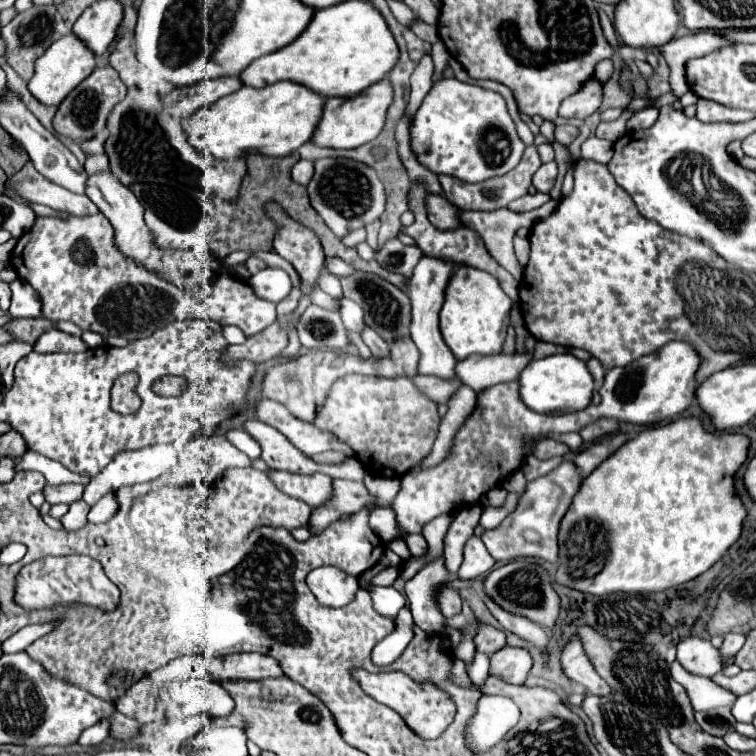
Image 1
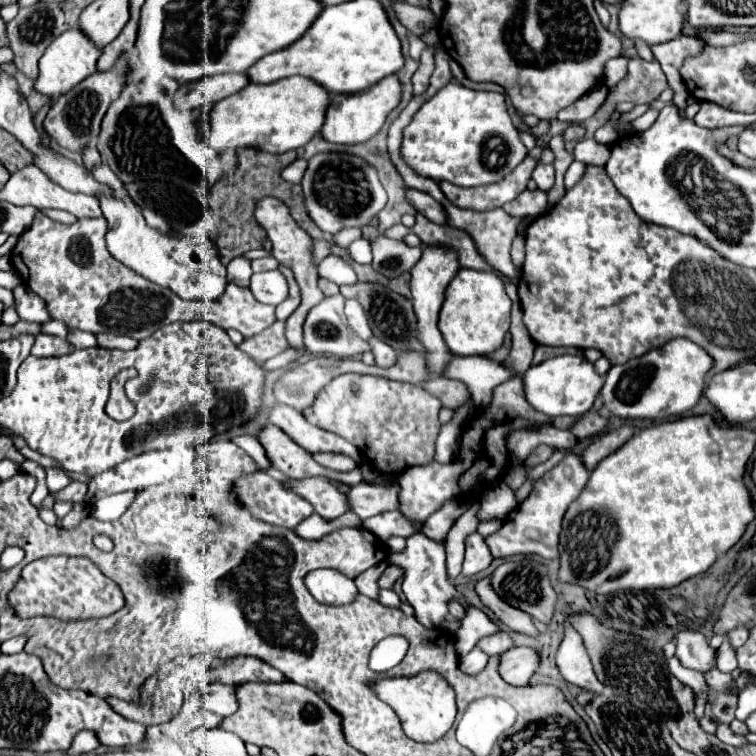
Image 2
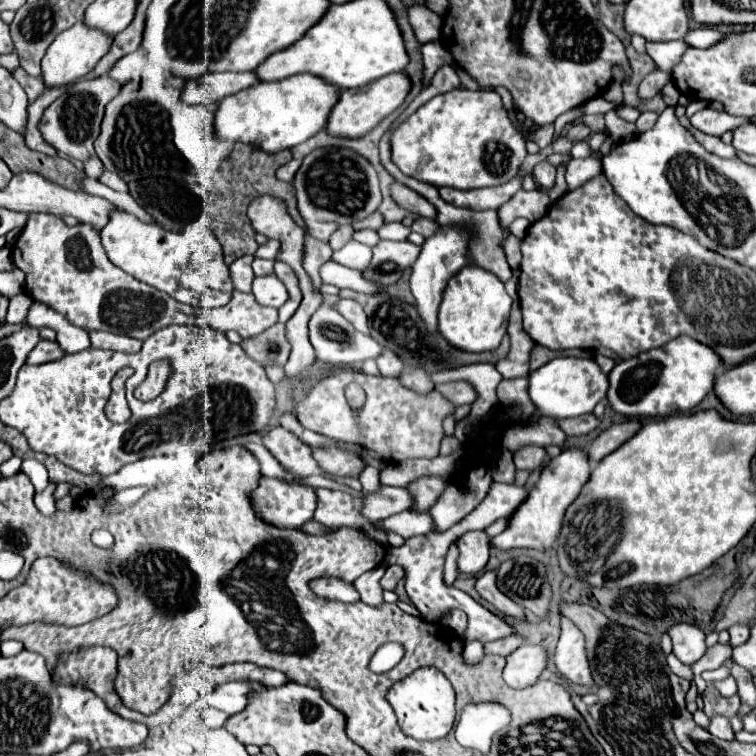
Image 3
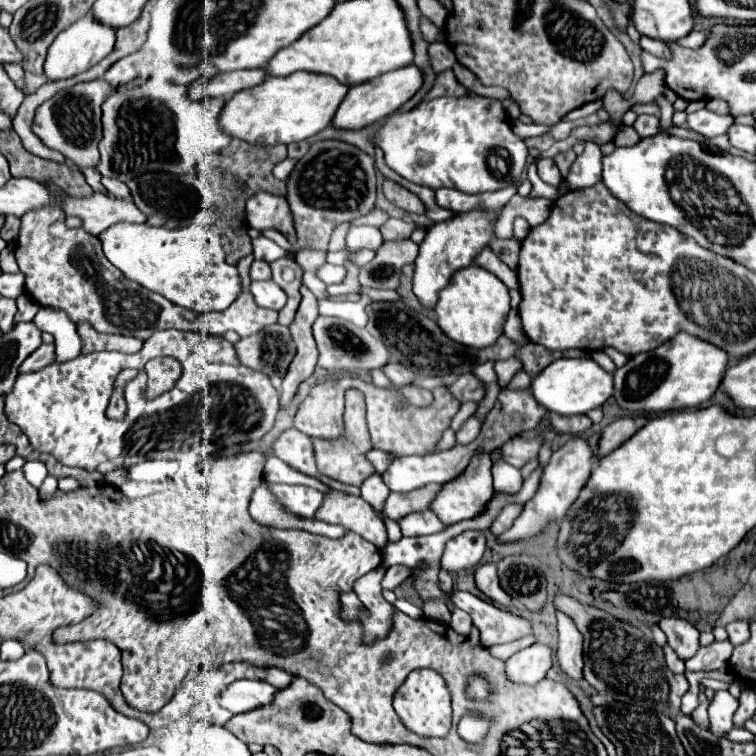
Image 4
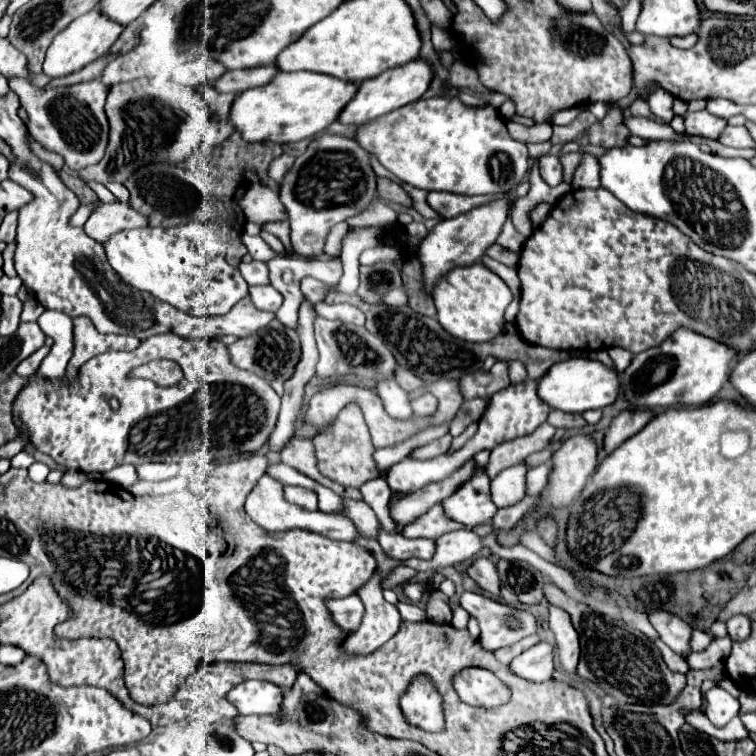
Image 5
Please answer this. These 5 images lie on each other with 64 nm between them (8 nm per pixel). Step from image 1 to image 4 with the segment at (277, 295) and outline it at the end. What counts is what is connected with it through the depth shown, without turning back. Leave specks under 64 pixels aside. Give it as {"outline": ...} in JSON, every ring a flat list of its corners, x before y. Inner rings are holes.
{"outline":[[266,280,266,282,252,282,250,292,252,292,256,304,262,306,262,308,280,310,280,308,286,304,286,296,284,296,282,288,278,288,278,284,274,284,272,280]]}

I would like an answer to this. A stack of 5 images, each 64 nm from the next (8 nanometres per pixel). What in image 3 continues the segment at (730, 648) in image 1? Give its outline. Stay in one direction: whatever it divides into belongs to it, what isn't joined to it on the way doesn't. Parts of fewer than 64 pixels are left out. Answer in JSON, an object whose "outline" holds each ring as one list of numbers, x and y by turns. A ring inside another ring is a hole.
{"outline":[[734,624,732,628,728,628,728,634,730,634,730,644,738,646,738,644,744,644,748,640,750,628,746,624]]}

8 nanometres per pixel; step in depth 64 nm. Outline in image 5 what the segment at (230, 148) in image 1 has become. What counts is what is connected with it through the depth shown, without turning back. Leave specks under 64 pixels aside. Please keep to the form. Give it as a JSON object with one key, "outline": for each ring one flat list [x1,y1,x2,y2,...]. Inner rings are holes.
{"outline":[[280,72,276,80,268,82,266,86,242,92,230,110,230,122,248,142,298,142,330,126,340,116,344,106,356,96,356,92,358,84,336,80,328,74]]}

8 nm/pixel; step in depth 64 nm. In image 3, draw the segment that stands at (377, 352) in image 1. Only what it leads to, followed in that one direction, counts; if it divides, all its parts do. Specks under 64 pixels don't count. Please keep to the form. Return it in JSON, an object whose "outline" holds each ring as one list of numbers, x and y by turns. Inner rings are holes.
{"outline":[[384,352,376,362,378,362,378,370,382,372,382,376,400,378,400,372,404,372,404,362,396,358,396,354,392,352]]}

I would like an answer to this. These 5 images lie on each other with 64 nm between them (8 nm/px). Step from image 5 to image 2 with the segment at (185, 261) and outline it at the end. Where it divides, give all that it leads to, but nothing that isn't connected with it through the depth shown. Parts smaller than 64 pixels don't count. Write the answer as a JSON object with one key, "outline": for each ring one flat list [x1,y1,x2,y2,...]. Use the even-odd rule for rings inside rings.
{"outline":[[98,196,102,204,104,218,108,220,108,232,106,232,106,246,108,252,126,268,132,268,138,276,144,276,146,280,152,280,154,284,160,284,182,300,218,300,224,294,224,288,228,286,226,280,226,266,220,262,220,254,216,252,216,244,208,236,196,238,196,236,170,236,156,228,150,228,140,208,132,202]]}

